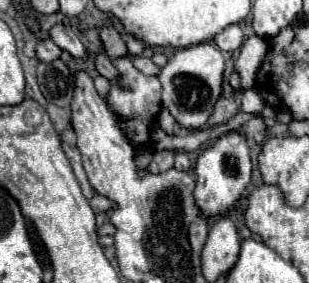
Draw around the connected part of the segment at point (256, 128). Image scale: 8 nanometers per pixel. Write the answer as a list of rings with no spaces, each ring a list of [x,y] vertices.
[[[254,117],[254,119],[250,119],[248,123],[244,123],[244,125],[242,125],[242,131],[244,131],[244,135],[246,135],[248,139],[252,139],[252,141],[258,143],[258,145],[266,139],[266,125],[264,125],[262,117]]]

